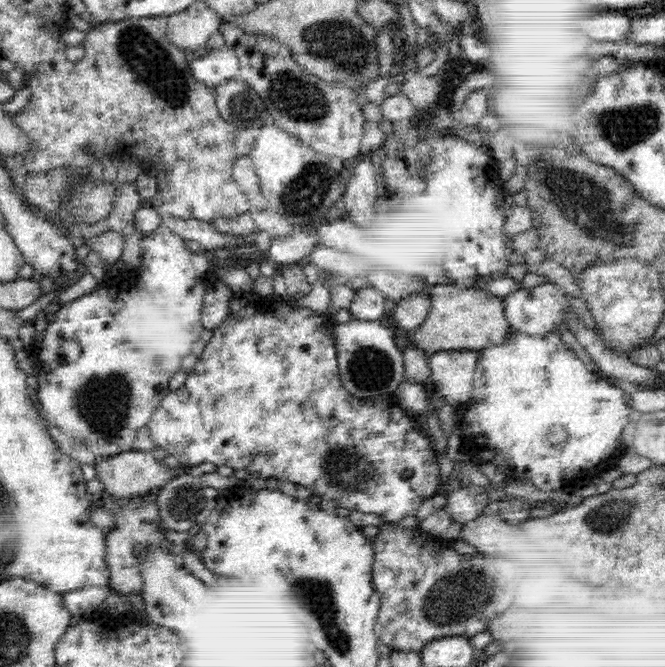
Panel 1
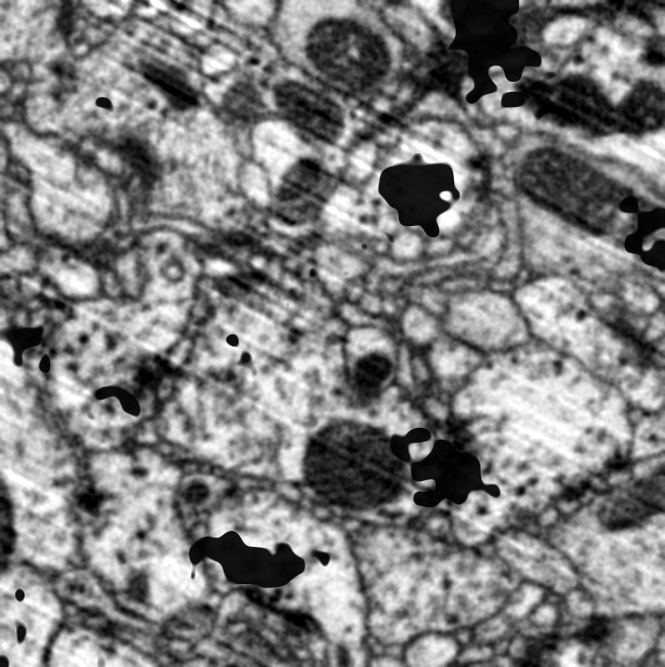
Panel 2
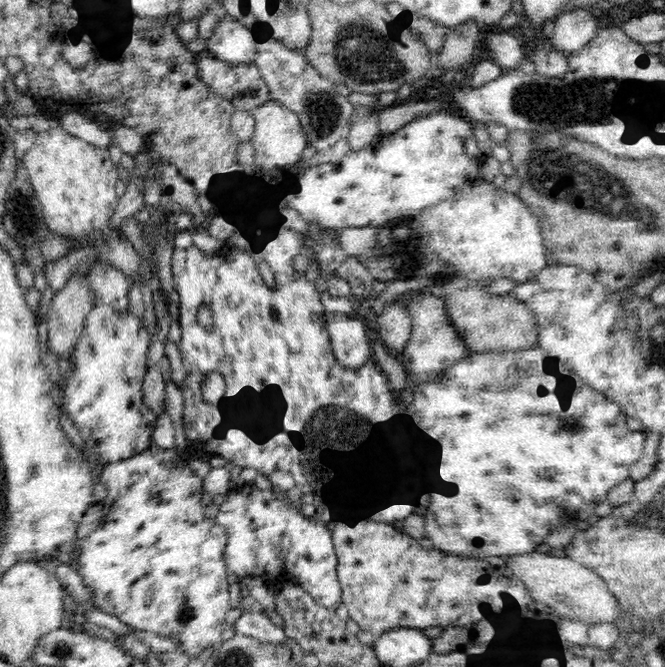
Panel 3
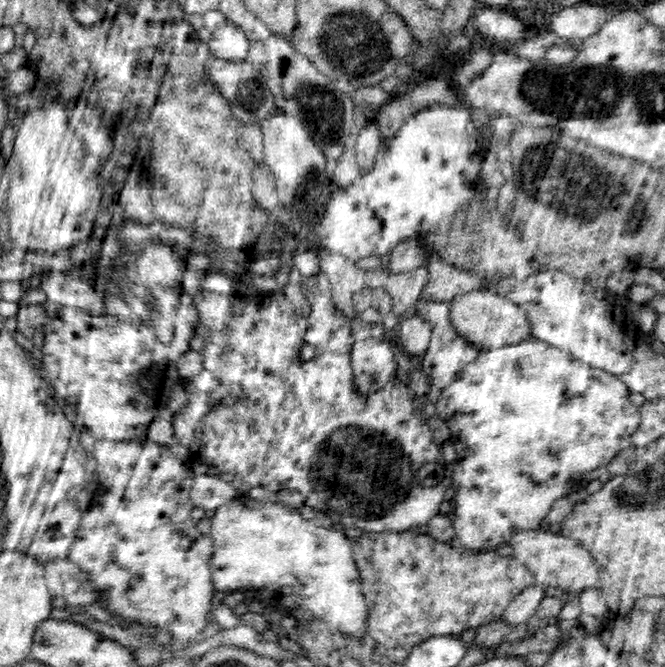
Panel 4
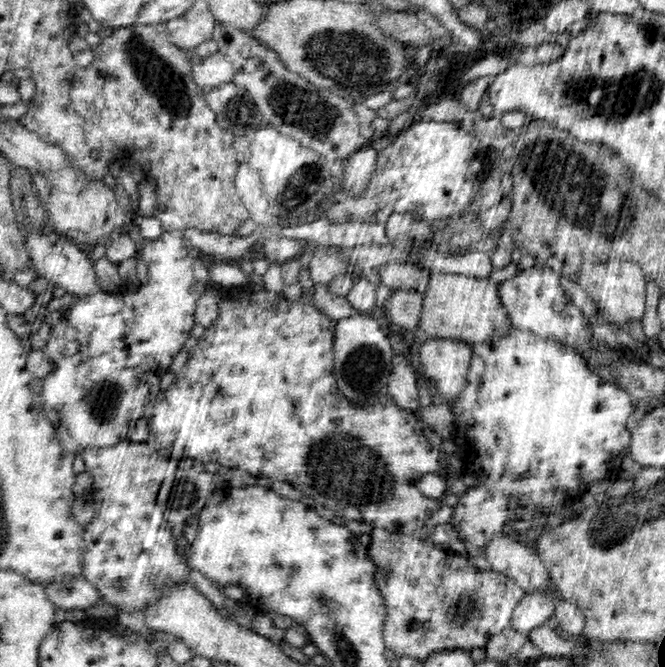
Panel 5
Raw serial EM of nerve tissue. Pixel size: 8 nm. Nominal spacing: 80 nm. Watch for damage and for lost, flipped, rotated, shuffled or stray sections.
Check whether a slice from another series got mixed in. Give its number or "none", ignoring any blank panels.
none

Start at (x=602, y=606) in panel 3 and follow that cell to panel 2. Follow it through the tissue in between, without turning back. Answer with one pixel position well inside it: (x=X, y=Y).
(x=538, y=562)

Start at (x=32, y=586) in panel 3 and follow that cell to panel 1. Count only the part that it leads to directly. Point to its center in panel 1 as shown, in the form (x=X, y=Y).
(x=9, y=647)

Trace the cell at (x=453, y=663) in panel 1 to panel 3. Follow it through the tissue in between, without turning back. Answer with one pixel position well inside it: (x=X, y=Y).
(x=401, y=650)

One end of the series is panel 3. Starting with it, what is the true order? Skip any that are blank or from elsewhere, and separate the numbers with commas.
3, 4, 2, 5, 1

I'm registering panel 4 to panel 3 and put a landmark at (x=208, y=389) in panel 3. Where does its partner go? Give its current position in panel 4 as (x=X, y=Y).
(x=215, y=404)

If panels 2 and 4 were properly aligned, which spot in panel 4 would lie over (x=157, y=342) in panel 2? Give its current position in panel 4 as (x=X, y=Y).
(x=167, y=353)

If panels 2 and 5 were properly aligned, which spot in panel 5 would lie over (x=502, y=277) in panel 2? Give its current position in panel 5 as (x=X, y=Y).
(x=490, y=265)

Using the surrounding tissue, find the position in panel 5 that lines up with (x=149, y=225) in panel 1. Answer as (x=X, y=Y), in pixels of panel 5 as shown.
(x=154, y=233)

